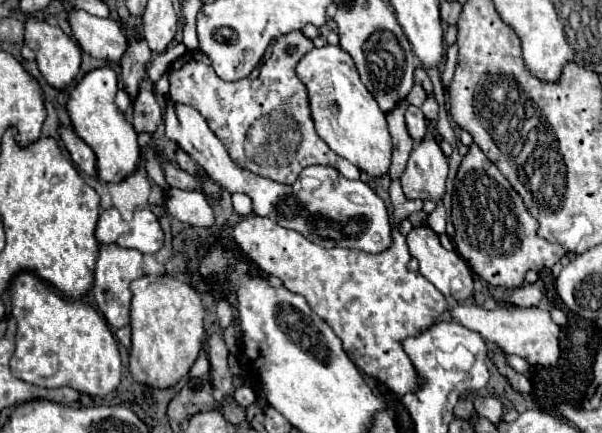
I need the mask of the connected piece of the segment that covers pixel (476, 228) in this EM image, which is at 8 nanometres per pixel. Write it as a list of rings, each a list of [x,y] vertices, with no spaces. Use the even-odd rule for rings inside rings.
[[[477,144],[469,146],[469,152],[459,166],[455,192],[461,206],[451,214],[455,248],[471,270],[491,286],[517,288],[523,284],[527,270],[539,272],[541,268],[551,268],[565,254],[559,244],[551,244],[537,236],[539,222],[529,214],[519,192]]]

